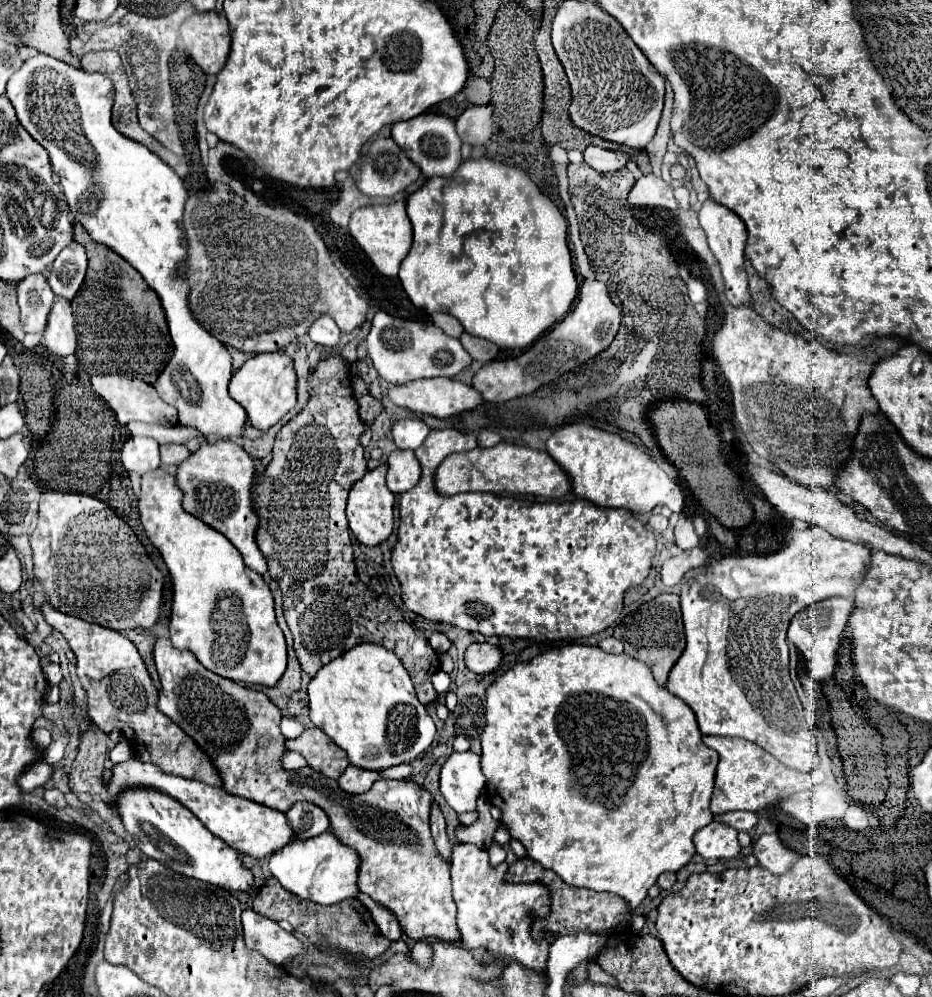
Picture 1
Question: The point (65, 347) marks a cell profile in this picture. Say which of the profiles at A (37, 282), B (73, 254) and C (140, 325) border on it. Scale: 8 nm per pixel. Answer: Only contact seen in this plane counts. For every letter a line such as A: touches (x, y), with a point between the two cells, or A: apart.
A: touches (49, 313)
B: touches (63, 298)
C: touches (75, 327)

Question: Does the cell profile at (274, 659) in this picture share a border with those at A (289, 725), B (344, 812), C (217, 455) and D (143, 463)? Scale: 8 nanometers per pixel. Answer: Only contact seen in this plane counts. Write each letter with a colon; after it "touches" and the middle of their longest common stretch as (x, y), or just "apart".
A: apart
B: touches (203, 665)
C: touches (212, 528)
D: touches (152, 470)

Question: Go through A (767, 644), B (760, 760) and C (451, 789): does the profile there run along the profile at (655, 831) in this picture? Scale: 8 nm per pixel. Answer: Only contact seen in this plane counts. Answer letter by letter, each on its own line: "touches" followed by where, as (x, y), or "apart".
A: touches (687, 706)
B: touches (714, 774)
C: touches (482, 772)

